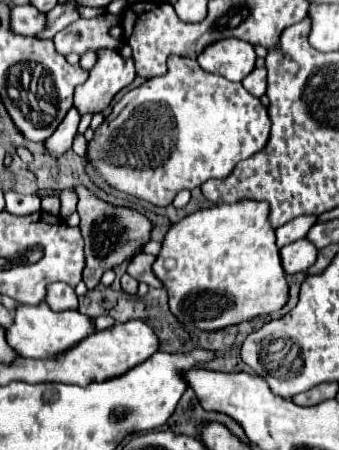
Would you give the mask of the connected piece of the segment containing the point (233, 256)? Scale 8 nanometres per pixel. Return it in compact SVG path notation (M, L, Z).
M266 201L220 203L216 207L190 213L174 223L164 235L162 249L152 265L152 271L166 287L170 311L180 323L198 327L202 331L216 331L250 321L256 315L270 315L286 303L288 283L274 241L276 237L274 229L268 225Z

